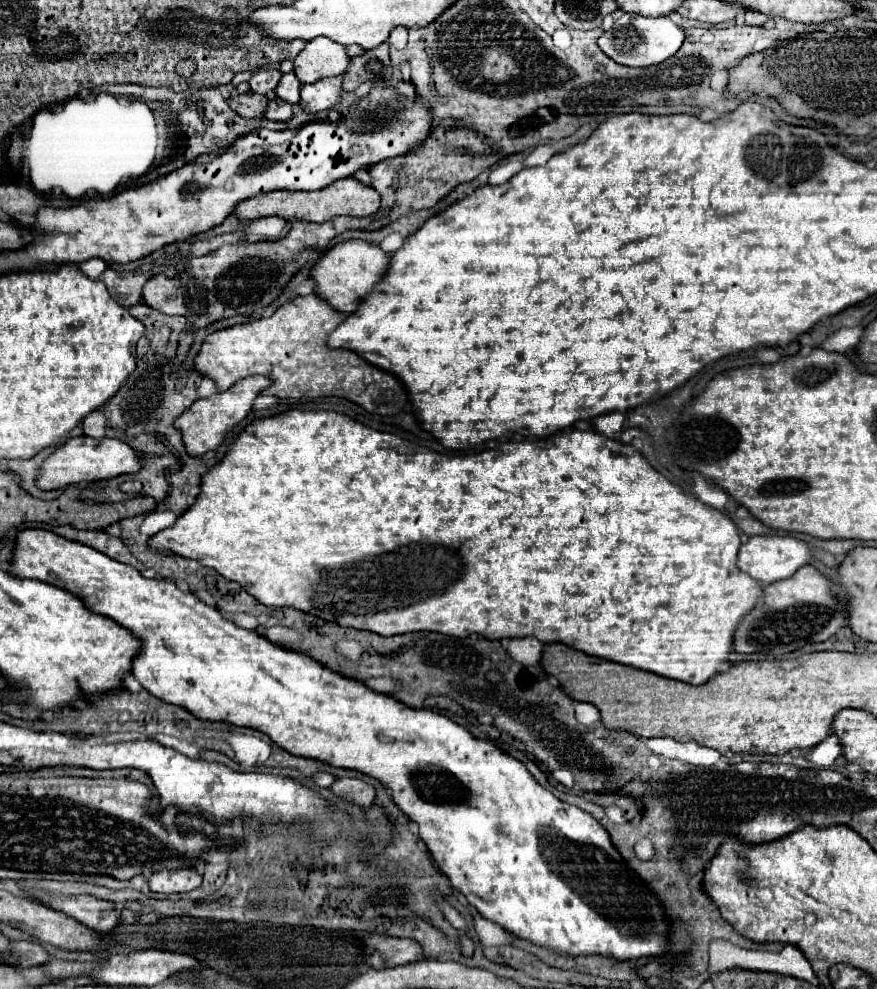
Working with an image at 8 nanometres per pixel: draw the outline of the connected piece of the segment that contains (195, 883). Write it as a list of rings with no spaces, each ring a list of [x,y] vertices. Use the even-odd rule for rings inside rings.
[[[195,867],[161,869],[149,877],[149,887],[155,893],[185,893],[201,885],[203,877]]]

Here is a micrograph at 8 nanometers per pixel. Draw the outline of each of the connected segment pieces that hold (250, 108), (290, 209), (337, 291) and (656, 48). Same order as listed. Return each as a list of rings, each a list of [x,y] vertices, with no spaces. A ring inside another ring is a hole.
[[[243,93],[231,99],[231,107],[241,115],[241,117],[263,117],[267,109],[267,97],[259,93]],[[237,101],[237,105],[235,105]]]
[[[353,177],[339,179],[331,183],[329,187],[317,189],[317,191],[271,191],[265,195],[257,195],[251,199],[241,201],[235,207],[235,217],[241,221],[255,221],[263,217],[281,217],[285,221],[289,219],[301,219],[311,223],[325,223],[335,215],[351,215],[351,217],[365,217],[379,209],[379,197],[373,187],[367,187]]]
[[[361,239],[337,243],[311,269],[311,277],[317,281],[315,293],[321,295],[325,301],[333,303],[337,311],[355,313],[357,307],[363,303],[363,299],[373,291],[373,287],[387,275],[389,265],[391,265],[391,255],[385,253],[379,245]]]
[[[633,13],[621,15],[611,31],[605,31],[599,37],[599,47],[605,55],[609,55],[615,63],[627,65],[627,67],[651,67],[659,65],[665,59],[673,57],[679,47],[685,41],[685,33],[681,27],[677,27],[669,17],[657,17],[657,19],[645,19],[637,17]]]

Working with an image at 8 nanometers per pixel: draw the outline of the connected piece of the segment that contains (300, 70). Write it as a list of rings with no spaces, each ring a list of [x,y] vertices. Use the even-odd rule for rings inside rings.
[[[315,37],[305,45],[305,49],[295,57],[295,75],[301,83],[317,81],[319,77],[341,75],[347,71],[351,57],[345,45],[329,41],[327,37]]]

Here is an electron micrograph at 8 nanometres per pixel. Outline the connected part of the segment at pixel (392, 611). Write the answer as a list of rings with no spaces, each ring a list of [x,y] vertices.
[[[295,409],[247,425],[223,461],[203,477],[197,503],[191,505],[173,527],[153,535],[149,545],[157,551],[169,549],[205,567],[213,567],[225,579],[237,581],[247,593],[269,607],[295,607],[343,627],[367,629],[379,635],[437,631],[453,637],[467,637],[471,633],[479,633],[487,639],[537,637],[543,643],[559,641],[587,655],[597,655],[689,685],[703,685],[731,667],[729,655],[733,653],[737,625],[763,601],[763,585],[737,567],[743,535],[727,515],[681,491],[679,485],[651,467],[633,445],[625,445],[597,431],[581,429],[561,431],[547,439],[506,441],[497,449],[471,455],[445,455],[393,433],[365,427],[343,413]]]

